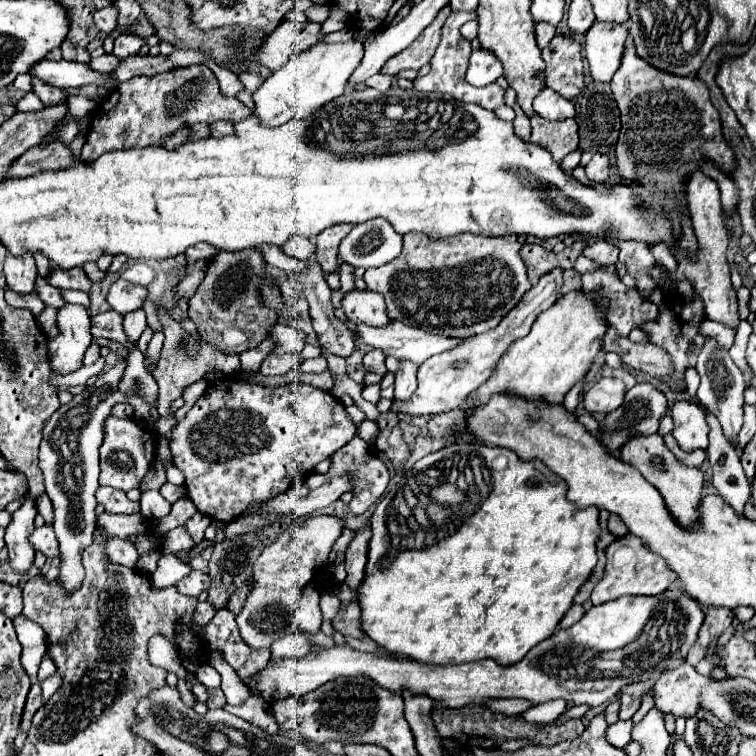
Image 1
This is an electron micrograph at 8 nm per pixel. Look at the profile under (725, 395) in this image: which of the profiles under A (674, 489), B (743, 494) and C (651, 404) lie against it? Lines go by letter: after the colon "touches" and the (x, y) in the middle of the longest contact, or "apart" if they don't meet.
A: apart
B: touches (721, 427)
C: apart

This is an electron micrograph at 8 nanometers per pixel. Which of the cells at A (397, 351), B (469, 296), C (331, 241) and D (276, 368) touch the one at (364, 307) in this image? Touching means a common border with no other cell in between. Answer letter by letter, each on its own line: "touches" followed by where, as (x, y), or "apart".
A: touches (373, 325)
B: touches (383, 299)
C: apart
D: apart

